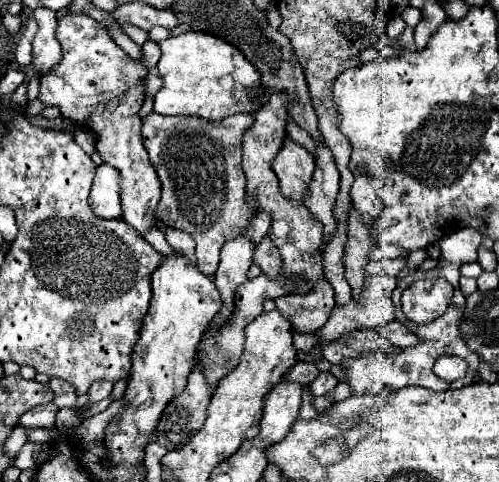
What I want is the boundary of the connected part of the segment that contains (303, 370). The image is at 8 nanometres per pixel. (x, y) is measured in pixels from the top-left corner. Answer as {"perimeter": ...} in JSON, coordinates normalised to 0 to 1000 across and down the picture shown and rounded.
{"perimeter":[[[599,749],[575,774],[571,790],[619,799],[639,774],[641,770],[629,751]]]}

